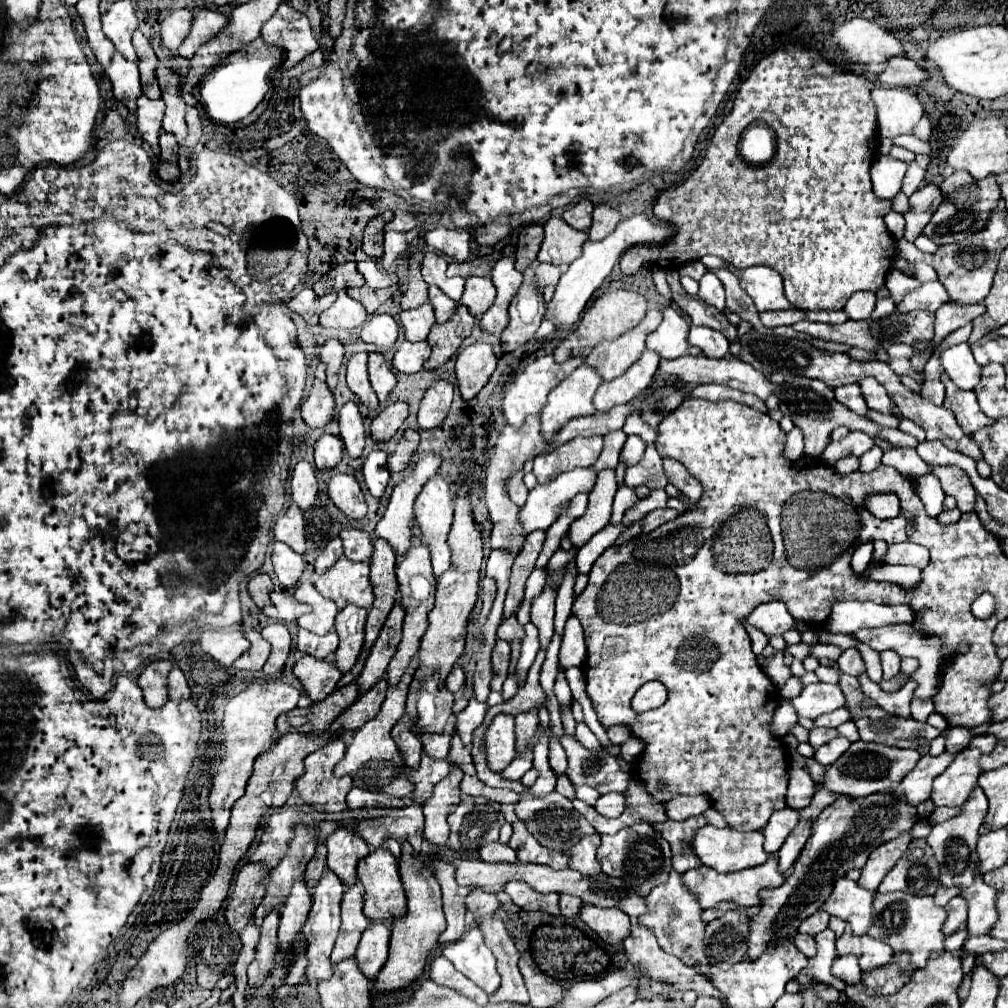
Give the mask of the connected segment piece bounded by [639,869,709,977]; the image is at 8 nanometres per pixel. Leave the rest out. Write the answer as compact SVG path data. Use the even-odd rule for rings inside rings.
M671 869L669 879L657 887L653 887L653 891L645 897L649 911L645 915L639 917L641 925L647 925L653 929L659 947L669 953L679 957L685 965L701 965L701 973L709 977L709 961L705 955L705 927L707 923L701 919L701 905L697 901L697 895L693 891L689 891L689 887L685 887L683 883L683 875L677 873L675 869Z

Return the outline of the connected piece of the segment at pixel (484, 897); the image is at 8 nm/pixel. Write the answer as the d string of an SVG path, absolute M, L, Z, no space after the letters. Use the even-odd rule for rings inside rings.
M479 887L473 889L467 897L467 909L475 913L475 919L481 919L485 913L495 913L499 909L499 899L495 893L481 891Z

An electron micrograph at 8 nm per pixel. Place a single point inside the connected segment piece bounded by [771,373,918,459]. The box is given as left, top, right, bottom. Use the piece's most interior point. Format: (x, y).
(811, 405)

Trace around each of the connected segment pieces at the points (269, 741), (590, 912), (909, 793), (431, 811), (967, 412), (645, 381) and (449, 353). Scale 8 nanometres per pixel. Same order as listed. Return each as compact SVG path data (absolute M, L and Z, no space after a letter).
M271 681L271 683L251 683L245 691L237 693L229 699L225 705L225 717L223 717L223 757L219 759L217 773L213 775L213 787L209 793L209 803L213 811L213 829L223 835L223 831L229 825L229 815L233 803L243 797L247 781L253 773L255 759L265 753L273 745L273 737L277 733L277 717L283 713L289 713L297 707L301 693L283 681Z
M585 903L579 911L579 917L609 945L623 941L629 935L629 917L617 907L605 909Z
M941 753L939 757L931 757L931 755L923 755L919 759L919 763L915 765L915 769L905 777L903 781L903 789L891 789L891 793L895 797L905 797L909 805L917 807L919 803L927 801L931 797L931 783L937 775L941 775L947 765L953 761L953 753Z
M453 765L449 775L433 787L433 795L423 803L425 815L425 839L433 845L445 845L449 837L447 815L457 807L459 799L459 783L463 779L463 771Z
M945 373L941 375L941 383L947 389L947 397L945 397L943 405L955 413L955 419L957 419L959 427L965 431L965 435L973 435L977 429L993 423L979 409L973 391L963 391L963 389L955 387L955 383Z
M647 349L621 377L613 381L603 381L593 399L595 409L609 411L611 407L629 403L631 399L641 395L641 391L645 391L651 385L653 375L659 367L659 359L661 357L655 351Z
M457 305L457 311L453 313L453 317L447 323L443 323L443 325L435 323L427 337L427 341L431 345L431 357L427 359L425 369L437 369L447 359L451 359L455 355L455 351L459 349L461 341L471 335L473 325L475 325L475 317L469 313L469 309L465 305Z

